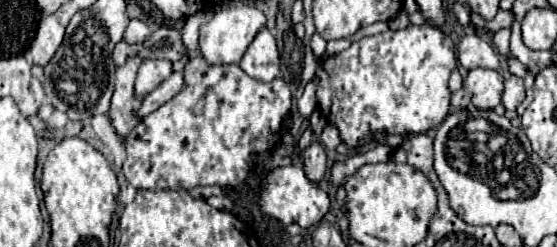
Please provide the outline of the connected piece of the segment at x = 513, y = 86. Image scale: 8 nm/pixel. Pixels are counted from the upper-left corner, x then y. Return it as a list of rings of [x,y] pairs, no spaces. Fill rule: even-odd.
[[[511,76],[505,80],[505,92],[503,92],[503,106],[507,112],[513,112],[521,102],[525,100],[525,84],[521,78]]]

